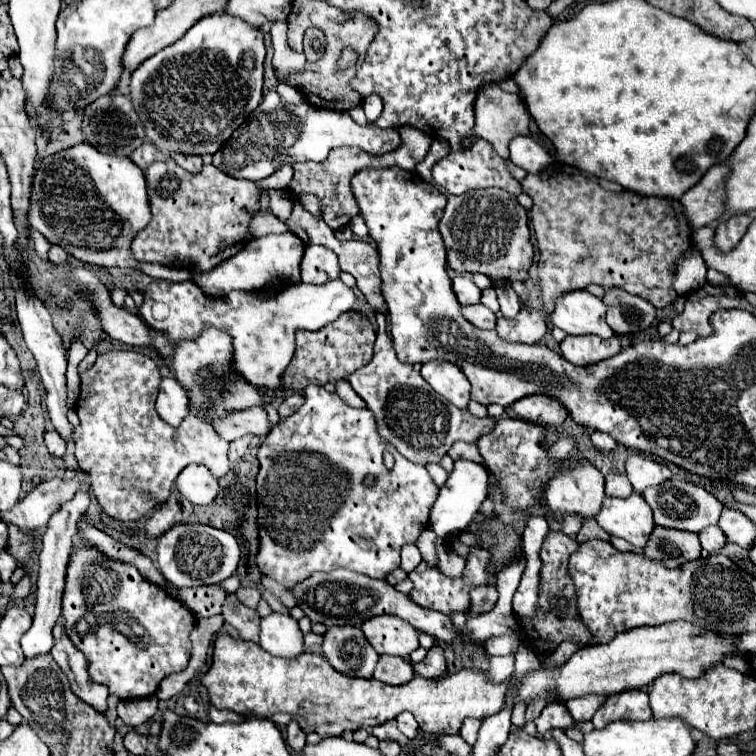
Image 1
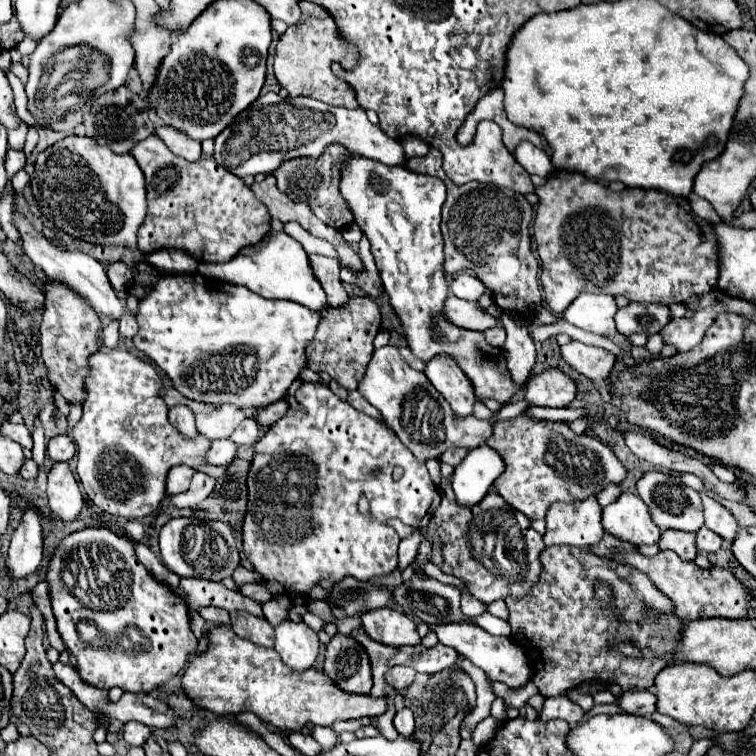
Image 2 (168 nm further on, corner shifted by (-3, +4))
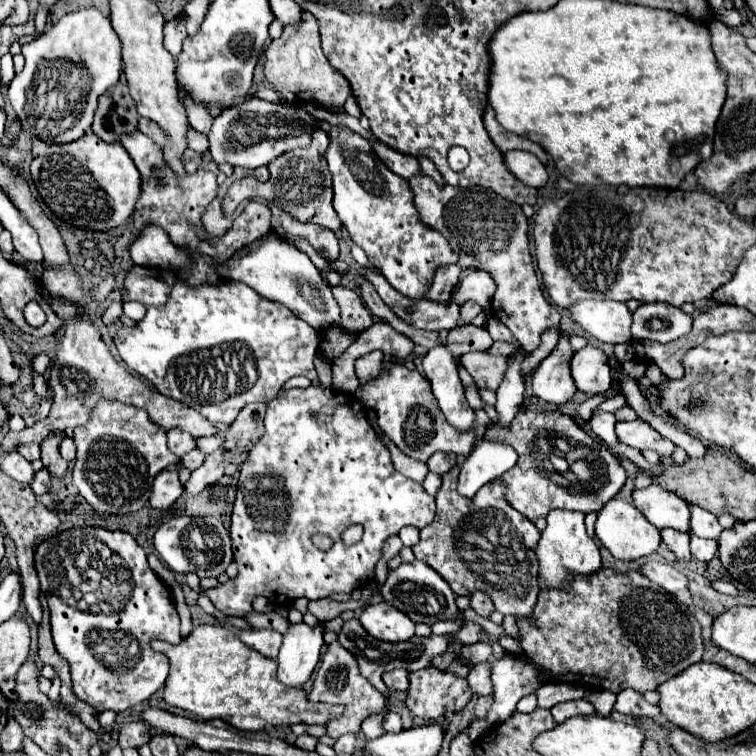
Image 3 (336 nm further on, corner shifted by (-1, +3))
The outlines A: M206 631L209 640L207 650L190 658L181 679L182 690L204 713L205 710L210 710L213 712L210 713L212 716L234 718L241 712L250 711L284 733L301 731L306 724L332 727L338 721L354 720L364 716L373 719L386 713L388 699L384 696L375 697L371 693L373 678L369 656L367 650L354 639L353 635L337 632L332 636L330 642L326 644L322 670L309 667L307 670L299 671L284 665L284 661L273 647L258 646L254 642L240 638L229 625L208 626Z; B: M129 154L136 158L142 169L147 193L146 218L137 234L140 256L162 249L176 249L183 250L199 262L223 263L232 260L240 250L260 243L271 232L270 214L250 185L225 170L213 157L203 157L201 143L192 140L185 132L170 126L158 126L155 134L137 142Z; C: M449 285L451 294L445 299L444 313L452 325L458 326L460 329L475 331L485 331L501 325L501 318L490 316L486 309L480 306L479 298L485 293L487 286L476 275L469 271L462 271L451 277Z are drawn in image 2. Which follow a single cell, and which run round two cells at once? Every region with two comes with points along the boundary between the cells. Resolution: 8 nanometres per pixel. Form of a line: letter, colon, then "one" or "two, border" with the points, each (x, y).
A: two, border (321, 670), (337, 685), (349, 692), (370, 693)
B: two, border (155, 132), (179, 157), (184, 157), (190, 161), (195, 161), (202, 157)
C: two, border (451, 292), (462, 299), (478, 301)

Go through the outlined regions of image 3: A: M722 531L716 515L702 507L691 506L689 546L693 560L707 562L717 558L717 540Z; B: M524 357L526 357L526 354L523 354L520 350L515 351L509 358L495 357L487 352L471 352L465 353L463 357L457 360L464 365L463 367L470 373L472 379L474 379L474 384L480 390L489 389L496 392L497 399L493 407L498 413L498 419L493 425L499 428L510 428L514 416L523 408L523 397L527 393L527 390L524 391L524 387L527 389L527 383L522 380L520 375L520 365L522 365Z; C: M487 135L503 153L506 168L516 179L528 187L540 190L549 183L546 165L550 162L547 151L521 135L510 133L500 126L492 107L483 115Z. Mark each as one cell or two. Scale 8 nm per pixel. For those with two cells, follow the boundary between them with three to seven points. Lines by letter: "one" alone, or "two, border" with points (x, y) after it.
A: two, border (690, 534), (693, 533), (716, 540)
B: two, border (508, 358), (508, 366), (496, 391)
C: two, border (503, 154), (507, 150), (512, 149), (528, 150), (545, 166)

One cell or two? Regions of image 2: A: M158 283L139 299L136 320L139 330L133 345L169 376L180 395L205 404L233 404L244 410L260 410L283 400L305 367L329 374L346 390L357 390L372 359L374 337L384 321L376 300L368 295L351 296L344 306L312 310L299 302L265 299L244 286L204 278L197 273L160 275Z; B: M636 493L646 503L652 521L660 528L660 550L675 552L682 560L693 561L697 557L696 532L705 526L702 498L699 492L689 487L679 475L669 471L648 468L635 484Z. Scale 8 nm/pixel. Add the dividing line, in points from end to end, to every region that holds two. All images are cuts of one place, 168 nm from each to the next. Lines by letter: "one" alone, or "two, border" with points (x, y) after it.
A: two, border (321, 311), (321, 317), (314, 334), (304, 350), (306, 366)
B: two, border (661, 531), (673, 528), (694, 533)

